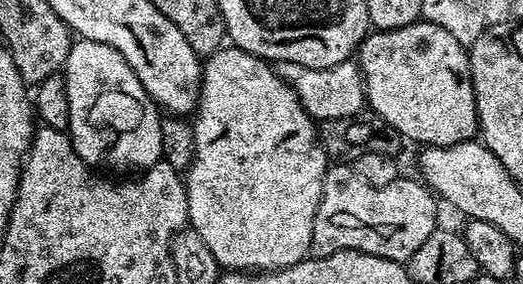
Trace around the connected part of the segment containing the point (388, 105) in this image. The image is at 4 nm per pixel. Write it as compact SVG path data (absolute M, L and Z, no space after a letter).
M416 22L388 32L372 31L359 43L357 63L363 72L365 100L369 108L372 108L370 111L397 129L408 141L416 140L419 146L444 148L461 144L476 135L479 116L475 113L469 52L457 38L441 26Z

